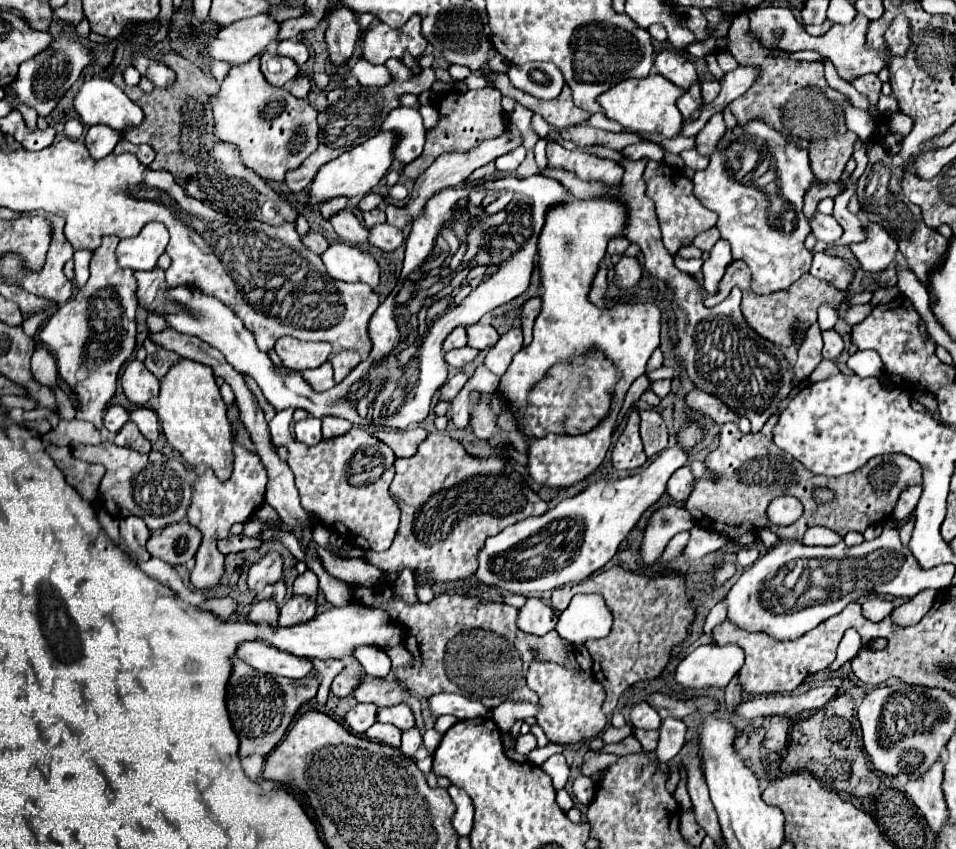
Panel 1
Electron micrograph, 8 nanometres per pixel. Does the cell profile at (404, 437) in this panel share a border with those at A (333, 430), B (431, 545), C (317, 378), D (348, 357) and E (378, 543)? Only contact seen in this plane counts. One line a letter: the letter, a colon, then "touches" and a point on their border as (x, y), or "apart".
A: apart
B: touches (415, 450)
C: apart
D: apart
E: touches (385, 445)

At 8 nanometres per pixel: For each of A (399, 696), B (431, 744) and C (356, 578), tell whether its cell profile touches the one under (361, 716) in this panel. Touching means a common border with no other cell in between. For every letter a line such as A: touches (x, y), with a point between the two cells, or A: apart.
A: touches (368, 702)
B: apart
C: apart

